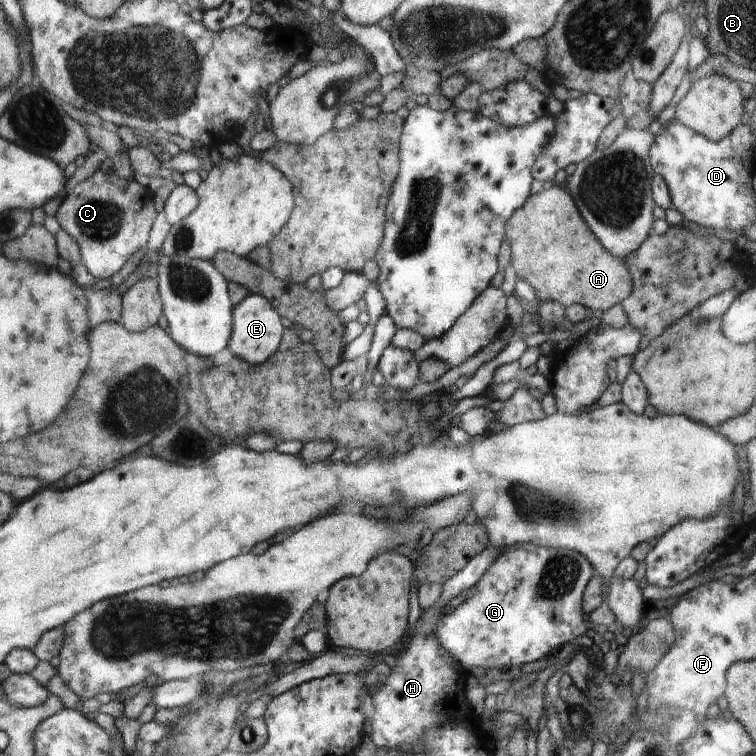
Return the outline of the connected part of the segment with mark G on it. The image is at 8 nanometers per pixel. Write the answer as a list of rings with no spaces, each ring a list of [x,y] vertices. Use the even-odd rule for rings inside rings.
[[[536,547],[526,552],[524,548],[509,548],[502,551],[491,568],[476,584],[478,592],[467,598],[451,614],[441,614],[433,628],[433,636],[460,664],[462,669],[497,668],[506,670],[550,657],[563,644],[586,634],[582,616],[583,592],[596,574],[595,567],[583,554],[574,550]]]

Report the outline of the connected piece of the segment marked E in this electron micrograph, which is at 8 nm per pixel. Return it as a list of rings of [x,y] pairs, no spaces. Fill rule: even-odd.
[[[249,294],[236,305],[234,331],[232,331],[227,350],[250,364],[259,365],[266,362],[279,350],[282,334],[284,334],[284,326],[280,322],[279,311],[267,300],[267,297]]]

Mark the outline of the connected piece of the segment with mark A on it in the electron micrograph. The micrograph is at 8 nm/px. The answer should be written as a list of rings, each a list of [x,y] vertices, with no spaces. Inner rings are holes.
[[[561,184],[531,194],[524,206],[507,220],[506,236],[511,246],[511,265],[517,276],[534,288],[540,300],[554,300],[564,308],[579,304],[593,311],[607,311],[616,302],[630,297],[634,290],[634,281],[630,280],[625,262],[602,248],[578,214],[570,191]],[[560,232],[564,250],[568,252],[560,252]]]

